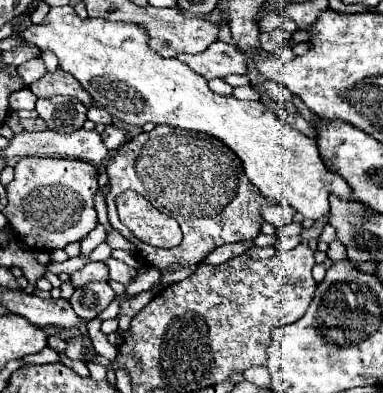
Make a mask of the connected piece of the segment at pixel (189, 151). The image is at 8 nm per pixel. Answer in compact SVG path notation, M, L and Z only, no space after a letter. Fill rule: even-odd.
M156 125L150 133L140 133L124 143L106 165L106 173L112 183L112 191L106 201L108 219L126 239L134 243L134 235L120 223L116 213L116 197L126 189L142 193L156 209L174 217L182 227L184 239L178 247L158 249L150 245L136 245L142 259L150 259L148 263L162 269L162 287L190 276L212 249L224 243L252 241L264 223L262 209L274 205L272 199L264 199L264 195L248 183L244 171L240 171L240 159L236 159L236 155L232 155L232 151L228 151L228 147L224 147L218 139L200 137L168 125ZM136 169L144 169L144 181Z

